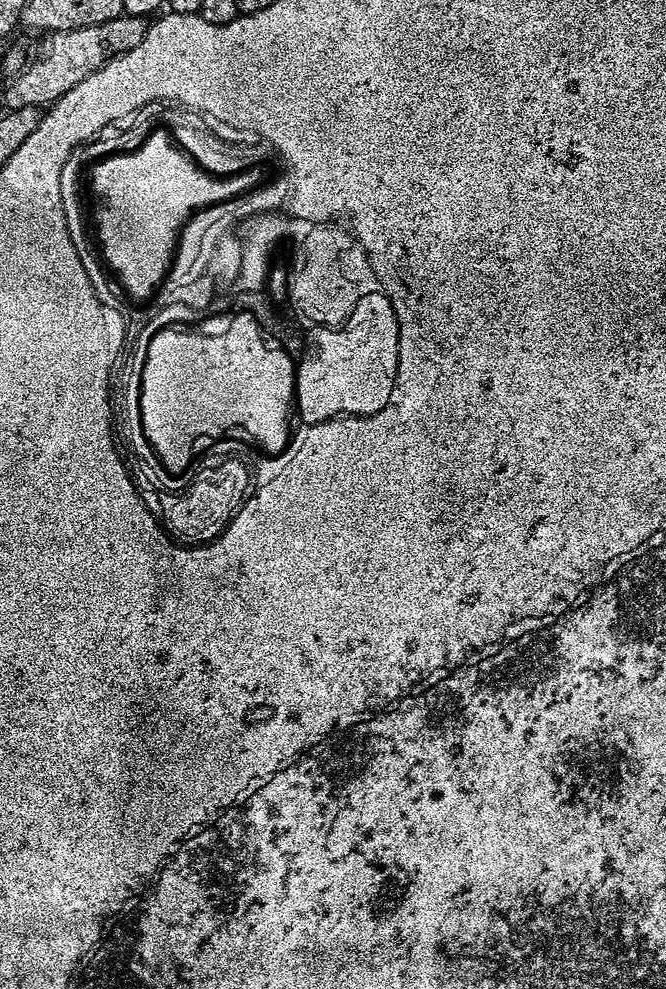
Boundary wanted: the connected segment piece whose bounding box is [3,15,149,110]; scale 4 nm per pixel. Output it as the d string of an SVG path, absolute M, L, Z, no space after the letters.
M120 15L98 25L82 26L68 31L53 31L49 40L40 48L32 61L25 63L16 76L4 88L4 108L25 108L26 106L50 106L62 94L66 94L78 82L97 72L113 56L134 50L138 42L148 33L149 21L142 16Z

